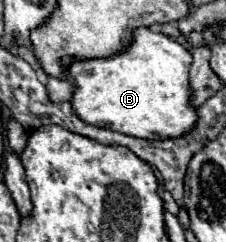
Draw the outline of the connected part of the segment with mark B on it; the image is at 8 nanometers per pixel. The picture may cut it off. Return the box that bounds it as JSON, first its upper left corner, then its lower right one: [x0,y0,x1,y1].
[68,28,198,140]

